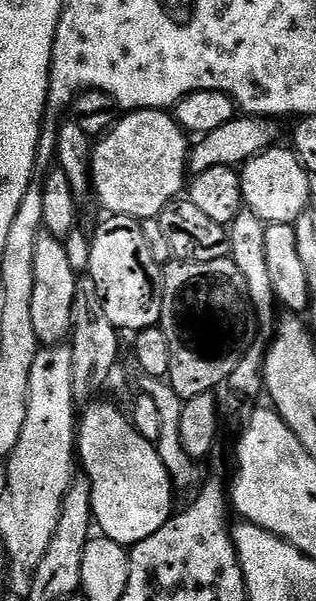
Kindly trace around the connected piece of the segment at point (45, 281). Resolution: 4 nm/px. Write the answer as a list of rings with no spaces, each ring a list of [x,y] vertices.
[[[40,233],[33,252],[33,332],[37,332],[37,340],[44,347],[68,341],[76,277],[77,271],[69,264],[66,245],[49,233]]]

